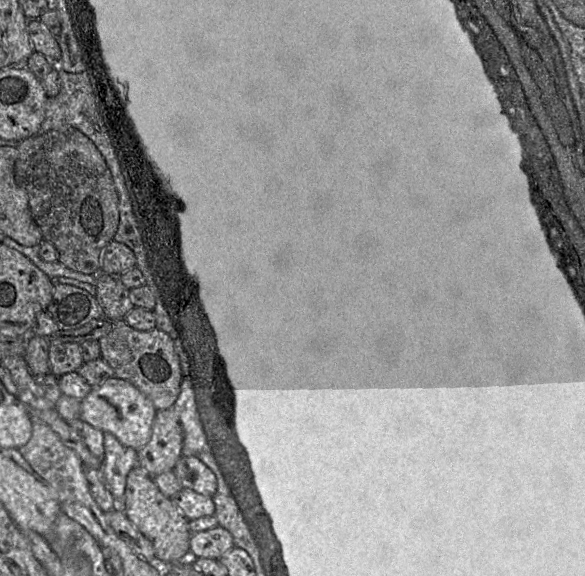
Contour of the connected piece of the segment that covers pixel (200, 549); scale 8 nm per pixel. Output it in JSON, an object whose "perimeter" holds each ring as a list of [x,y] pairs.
{"perimeter":[[[217,525],[211,529],[191,534],[189,546],[189,553],[197,558],[218,560],[234,547],[234,543],[232,535]]]}

